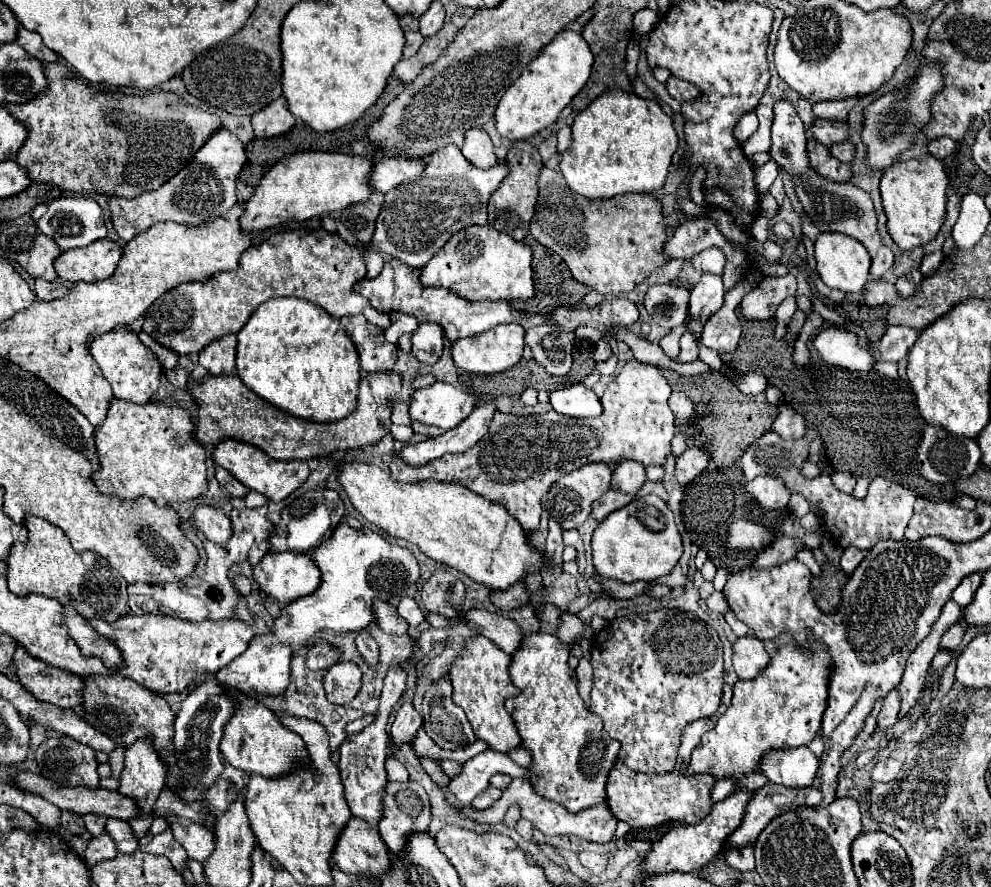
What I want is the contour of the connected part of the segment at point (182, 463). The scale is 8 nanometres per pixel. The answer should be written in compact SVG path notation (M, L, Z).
M111 399L107 417L101 425L95 427L95 451L99 455L99 469L91 473L93 483L99 491L107 495L119 495L121 499L137 499L147 495L159 505L181 503L189 499L197 499L207 491L207 467L205 467L205 449L193 439L193 423L189 411L177 405L161 405L161 403L145 403L137 405L131 401Z

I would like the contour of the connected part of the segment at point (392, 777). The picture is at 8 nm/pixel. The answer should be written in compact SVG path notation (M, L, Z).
M393 755L387 757L385 769L387 769L387 779L389 779L389 781L405 781L405 779L409 779L407 769L405 769Z

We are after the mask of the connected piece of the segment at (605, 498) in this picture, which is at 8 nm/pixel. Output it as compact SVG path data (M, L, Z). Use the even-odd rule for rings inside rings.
M609 489L605 495L601 495L601 499L597 499L597 503L593 503L593 515L597 521L605 519L609 513L625 507L629 501L633 499L633 495L621 493L617 489Z

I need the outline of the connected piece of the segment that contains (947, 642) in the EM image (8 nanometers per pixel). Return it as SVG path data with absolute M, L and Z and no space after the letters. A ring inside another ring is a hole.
M961 623L951 625L951 627L947 629L947 633L941 637L941 647L947 647L947 649L955 651L955 649L957 649L957 645L961 643L963 635L965 635L965 627L963 627Z

